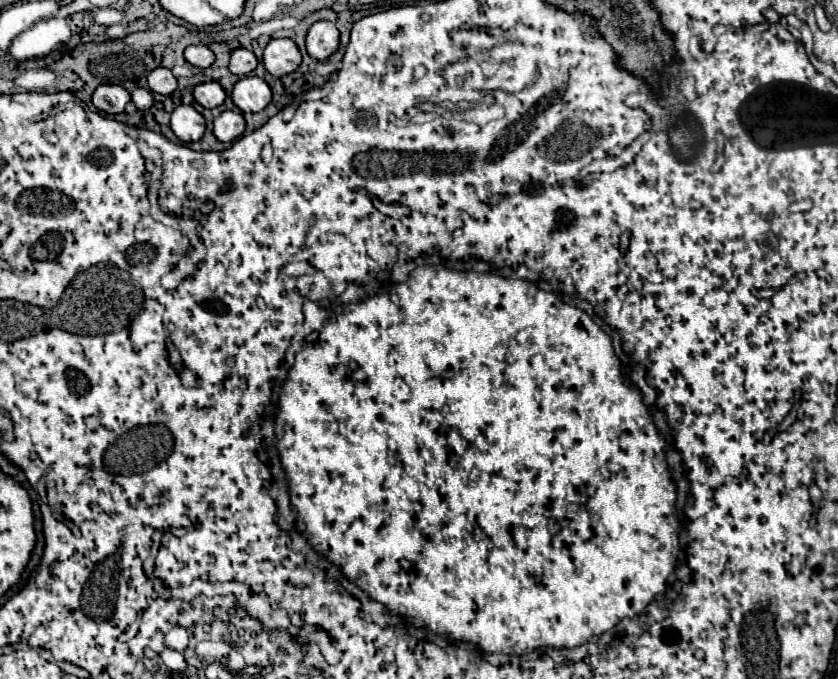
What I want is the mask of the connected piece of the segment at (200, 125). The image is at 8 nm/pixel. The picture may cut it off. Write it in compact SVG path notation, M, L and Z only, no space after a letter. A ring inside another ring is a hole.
M179 105L171 113L171 129L175 137L183 143L199 141L205 133L205 119L191 105Z

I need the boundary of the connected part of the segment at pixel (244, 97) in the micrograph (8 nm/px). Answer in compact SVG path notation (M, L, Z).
M243 77L235 83L231 99L233 99L233 105L237 105L241 111L257 113L269 105L271 89L259 77Z

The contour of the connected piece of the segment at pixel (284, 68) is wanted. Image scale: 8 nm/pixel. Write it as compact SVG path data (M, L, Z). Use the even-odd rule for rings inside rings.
M271 39L263 53L265 69L275 75L287 75L293 73L301 65L301 53L293 39Z

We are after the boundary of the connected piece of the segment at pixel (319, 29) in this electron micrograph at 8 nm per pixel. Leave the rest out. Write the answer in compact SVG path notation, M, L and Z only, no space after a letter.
M317 21L307 33L307 53L311 59L325 61L339 47L339 31L331 21Z

